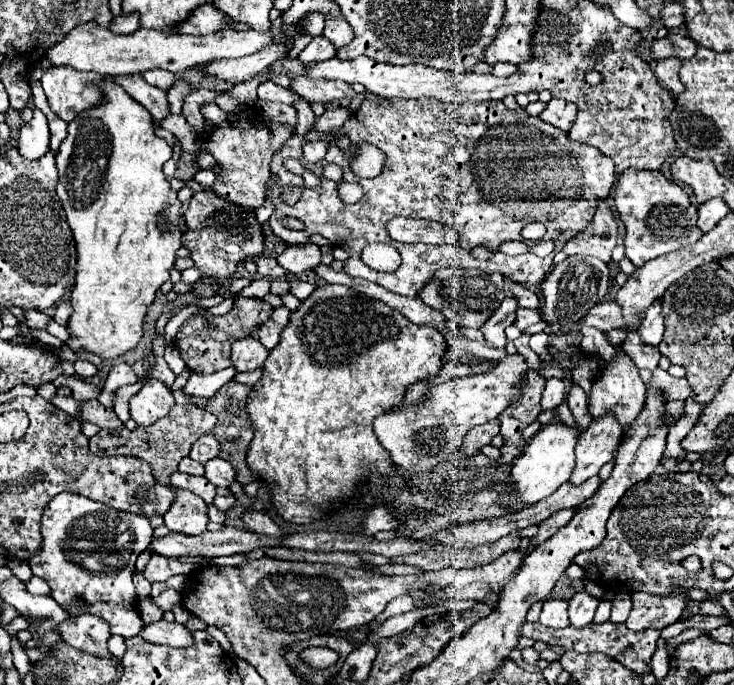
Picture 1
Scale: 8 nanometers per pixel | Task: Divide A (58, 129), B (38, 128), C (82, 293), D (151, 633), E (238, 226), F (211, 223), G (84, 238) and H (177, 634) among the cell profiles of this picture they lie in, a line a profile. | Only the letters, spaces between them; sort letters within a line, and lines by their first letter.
A
B
C G
D H
E F

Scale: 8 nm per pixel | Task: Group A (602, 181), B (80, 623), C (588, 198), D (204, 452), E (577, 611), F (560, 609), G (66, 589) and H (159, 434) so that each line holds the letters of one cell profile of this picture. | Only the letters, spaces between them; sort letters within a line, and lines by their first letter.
A C
B
D
E
F
G
H

